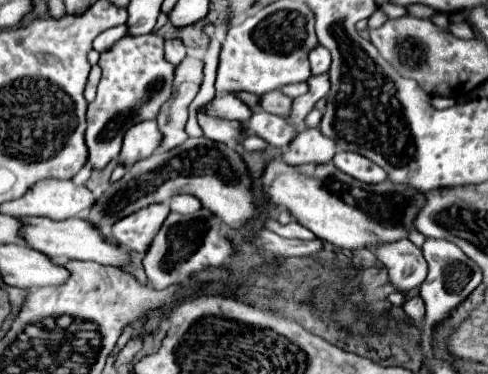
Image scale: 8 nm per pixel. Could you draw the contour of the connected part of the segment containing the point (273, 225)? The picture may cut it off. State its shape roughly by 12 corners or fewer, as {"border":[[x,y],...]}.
{"border":[[265,221],[265,227],[283,235],[297,239],[313,239],[301,223],[291,221],[287,225],[273,221]]}

